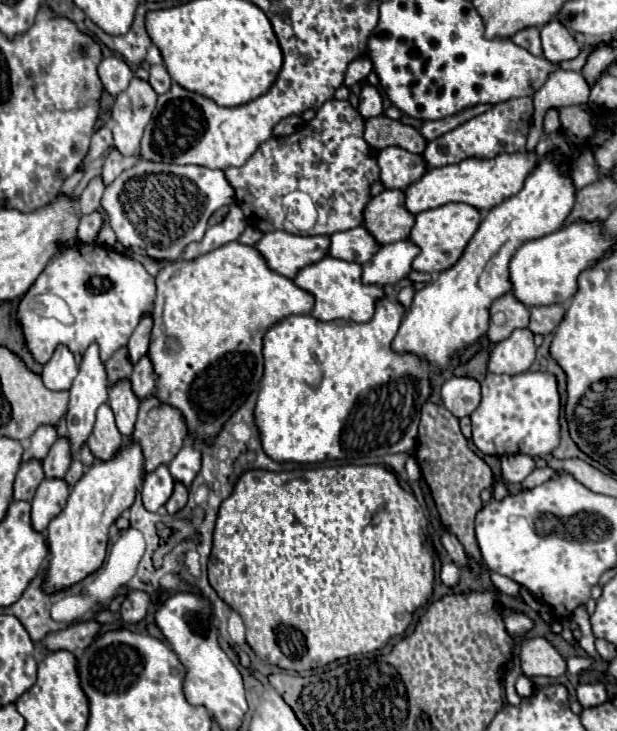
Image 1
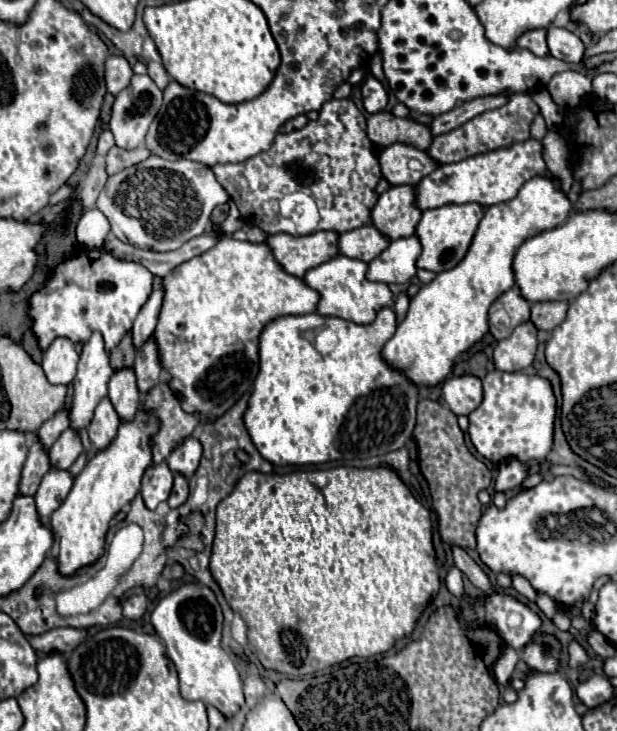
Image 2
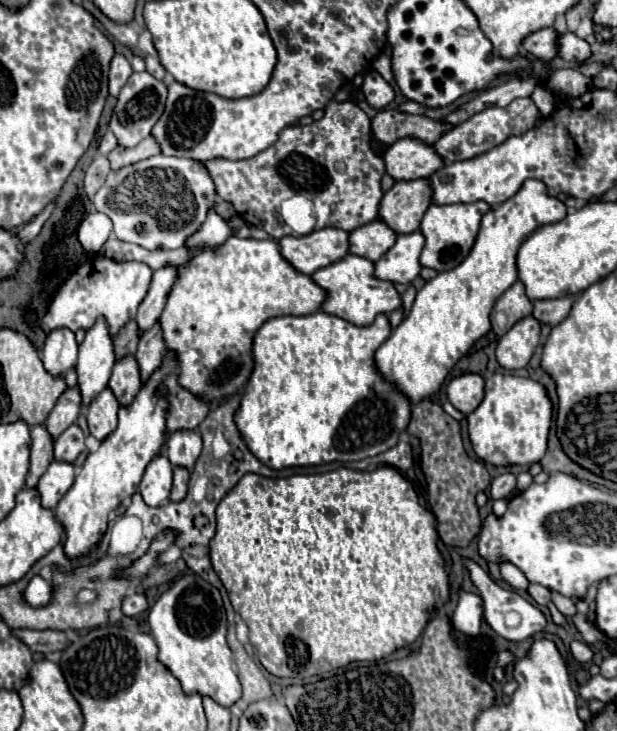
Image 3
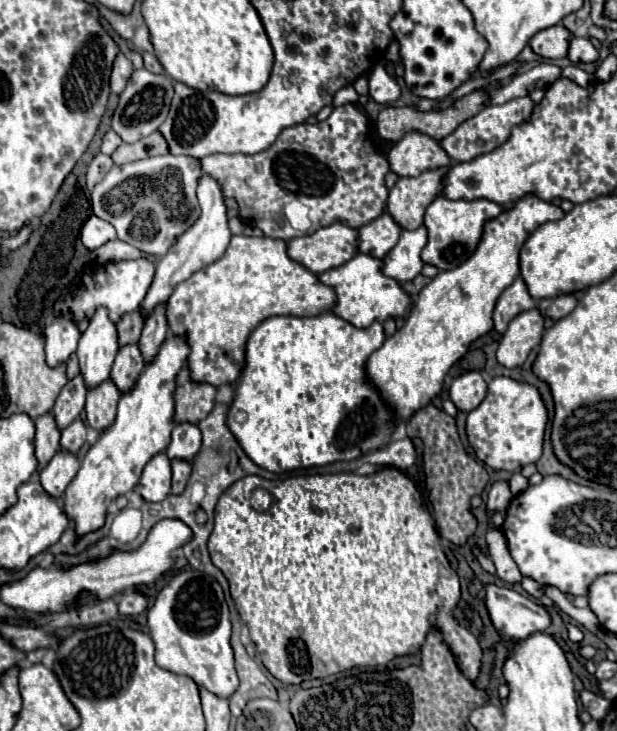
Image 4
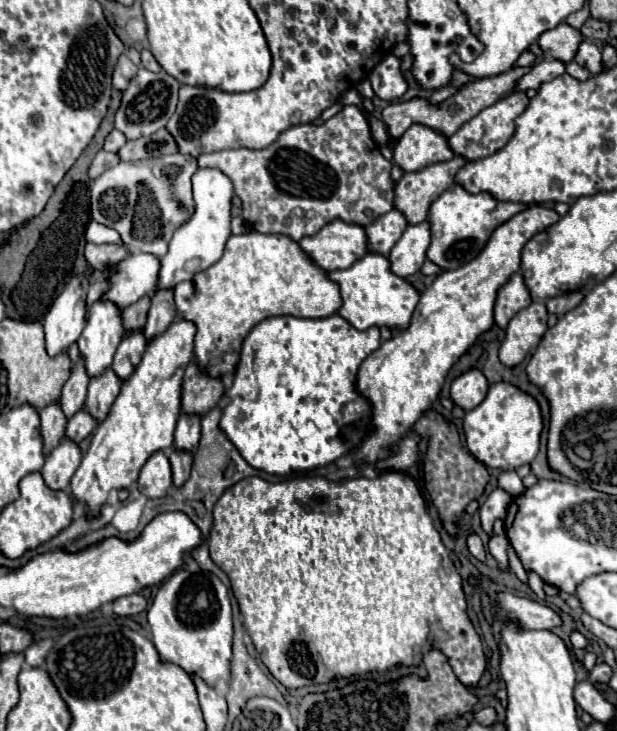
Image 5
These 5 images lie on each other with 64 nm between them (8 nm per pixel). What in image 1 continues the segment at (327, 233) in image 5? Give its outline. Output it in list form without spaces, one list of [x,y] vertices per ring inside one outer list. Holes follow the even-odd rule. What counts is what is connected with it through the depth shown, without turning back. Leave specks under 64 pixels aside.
[[[268,232],[256,244],[256,252],[266,260],[268,268],[286,278],[328,254],[328,236],[296,236],[288,232]]]

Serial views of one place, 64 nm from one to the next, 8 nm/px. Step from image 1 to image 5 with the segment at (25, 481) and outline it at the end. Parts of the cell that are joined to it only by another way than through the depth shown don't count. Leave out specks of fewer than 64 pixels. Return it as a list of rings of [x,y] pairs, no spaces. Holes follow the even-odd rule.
[[[52,402],[50,406],[42,408],[38,412],[38,416],[40,416],[40,434],[42,434],[42,444],[44,444],[44,456],[48,456],[52,452],[52,448],[56,448],[56,444],[60,444],[60,440],[64,436],[66,418],[64,418],[58,402]]]

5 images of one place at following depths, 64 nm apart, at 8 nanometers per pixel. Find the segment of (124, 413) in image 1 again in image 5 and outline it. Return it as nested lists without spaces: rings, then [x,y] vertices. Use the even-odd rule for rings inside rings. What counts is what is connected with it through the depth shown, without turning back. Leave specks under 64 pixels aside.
[[[132,332],[128,334],[116,354],[114,354],[114,362],[112,362],[112,370],[116,372],[116,376],[124,382],[128,380],[128,376],[132,376],[132,368],[136,368],[136,364],[140,364],[140,356],[144,356],[144,336],[142,332]]]

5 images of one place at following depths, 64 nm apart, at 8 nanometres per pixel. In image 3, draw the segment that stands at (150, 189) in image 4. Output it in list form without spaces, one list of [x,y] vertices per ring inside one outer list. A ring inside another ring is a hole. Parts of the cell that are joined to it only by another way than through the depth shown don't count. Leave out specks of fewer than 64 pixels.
[[[158,154],[110,172],[106,184],[96,192],[92,202],[98,212],[104,212],[114,222],[118,240],[156,250],[184,246],[188,236],[200,230],[216,198],[216,186],[202,162]]]

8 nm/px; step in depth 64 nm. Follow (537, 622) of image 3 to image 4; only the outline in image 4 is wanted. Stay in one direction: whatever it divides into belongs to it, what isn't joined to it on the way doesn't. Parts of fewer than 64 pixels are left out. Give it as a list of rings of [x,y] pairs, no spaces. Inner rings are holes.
[[[484,584],[486,608],[494,628],[514,640],[528,638],[532,632],[542,632],[550,626],[550,616],[544,606],[496,584]]]

